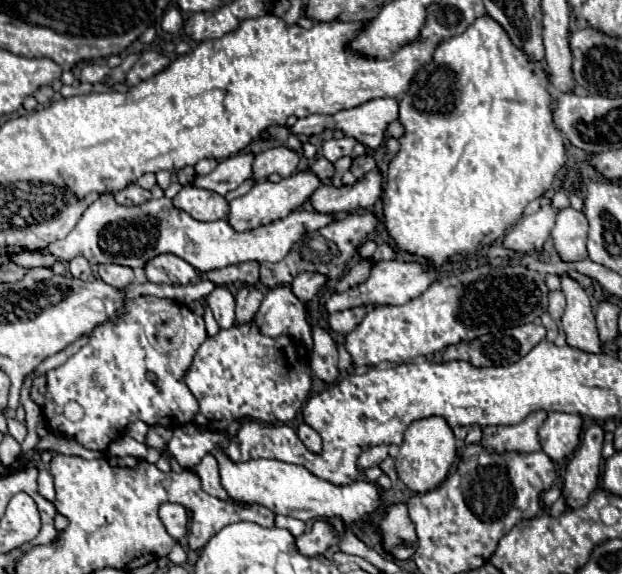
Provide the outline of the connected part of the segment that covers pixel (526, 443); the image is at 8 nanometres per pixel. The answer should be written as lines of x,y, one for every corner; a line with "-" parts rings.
536,411
518,425
486,427
480,443
486,449
492,447
494,451
524,451
524,453
538,451
540,449
538,427
544,423
546,415
548,415
546,411

